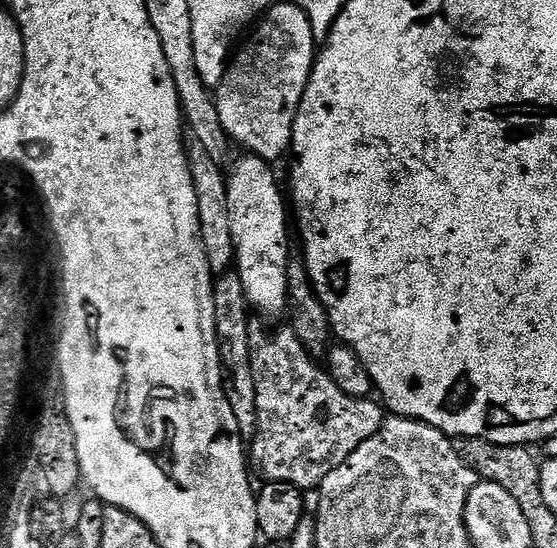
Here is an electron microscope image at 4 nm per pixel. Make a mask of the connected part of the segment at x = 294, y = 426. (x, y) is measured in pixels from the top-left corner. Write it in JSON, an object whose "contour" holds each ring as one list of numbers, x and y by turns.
{"contour":[[282,326,279,332,251,331,250,353,252,354,252,378,256,381,256,422,258,423,258,429,252,443,249,445,248,456,256,472,256,467,258,467,259,474,263,476,261,478,263,481,294,484,303,490,309,490,309,488,317,489,324,482,324,478,328,478,328,474,332,474,332,470,336,470,336,466,343,464,361,444,368,442,368,438,375,436,382,428,384,419,383,405,374,398,357,400,348,394,344,394,344,390,340,390,340,386,336,386,336,382,331,378,329,371,315,357,310,356,308,350,304,350,300,338,296,338,296,334,289,326]]}

